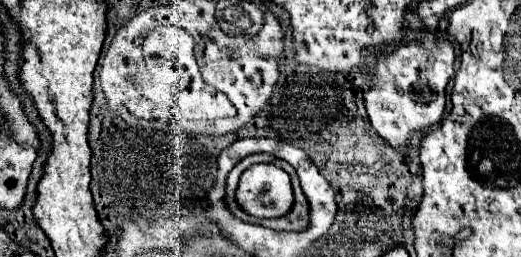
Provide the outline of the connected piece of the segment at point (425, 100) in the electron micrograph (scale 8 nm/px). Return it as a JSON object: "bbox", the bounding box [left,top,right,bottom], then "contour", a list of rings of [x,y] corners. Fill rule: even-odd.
{"bbox":[364,33,454,157],"contour":[[[426,33],[420,41],[378,57],[376,67],[370,71],[372,91],[364,93],[372,127],[402,157],[408,157],[408,141],[414,133],[424,131],[442,119],[446,85],[454,75],[454,67],[426,67],[426,63],[430,63],[430,47],[426,47],[426,43],[436,43],[434,33]],[[414,45],[422,45],[424,49],[412,49]]]}

